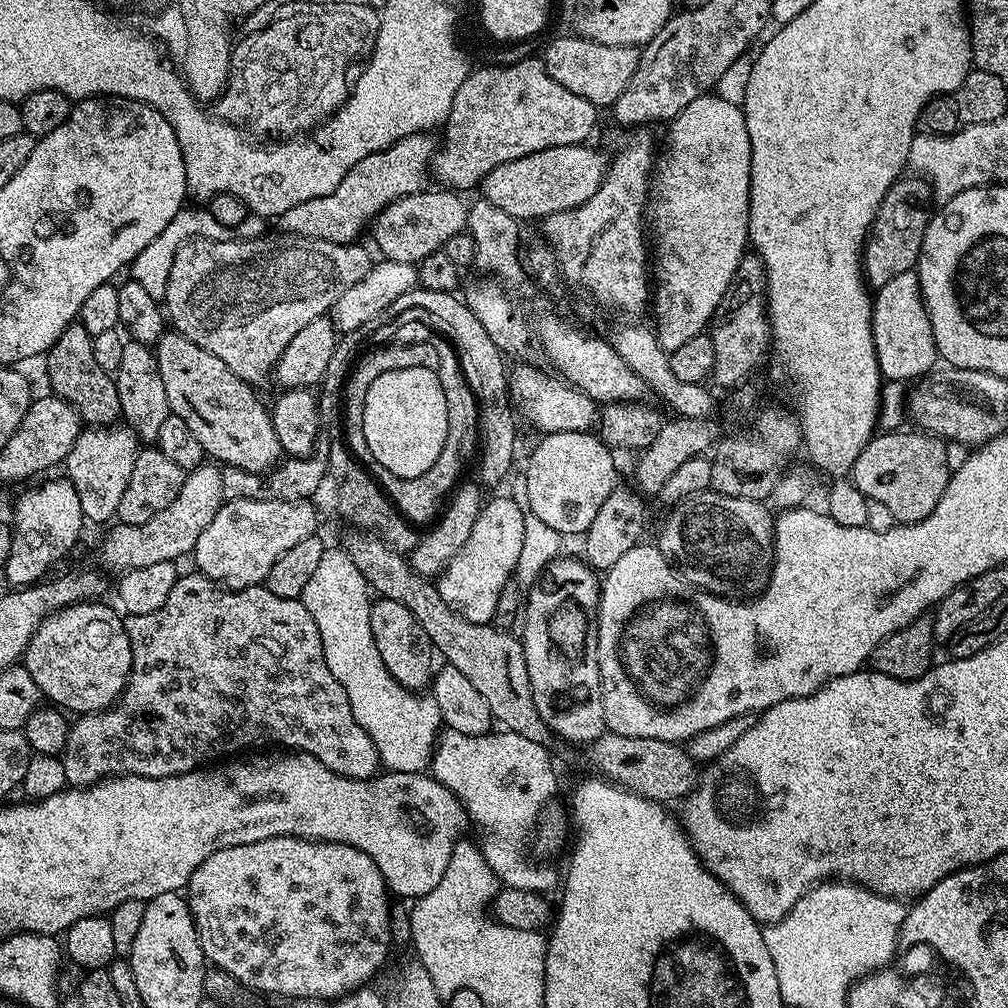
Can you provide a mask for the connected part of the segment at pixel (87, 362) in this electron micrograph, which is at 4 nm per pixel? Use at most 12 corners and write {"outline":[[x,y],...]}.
{"outline":[[74,322],[46,353],[51,391],[88,426],[121,419],[116,381]]}

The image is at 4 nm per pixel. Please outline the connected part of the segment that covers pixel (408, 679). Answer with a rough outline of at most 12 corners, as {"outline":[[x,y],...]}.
{"outline":[[402,602],[369,607],[374,646],[404,688],[427,689],[434,649]]}

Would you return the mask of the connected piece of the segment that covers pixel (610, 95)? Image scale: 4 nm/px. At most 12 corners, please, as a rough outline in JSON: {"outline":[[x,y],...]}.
{"outline":[[579,34],[544,48],[548,76],[611,106],[638,70],[640,48]]}

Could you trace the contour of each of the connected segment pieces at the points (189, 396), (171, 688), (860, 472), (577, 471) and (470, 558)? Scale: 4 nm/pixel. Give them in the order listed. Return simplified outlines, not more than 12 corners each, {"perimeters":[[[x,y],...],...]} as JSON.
{"perimeters":[[[175,330],[154,351],[169,413],[229,468],[281,459],[271,411]],[[192,570],[128,616],[132,672],[71,721],[68,784],[251,744],[380,755],[303,599]],[[873,435],[852,483],[893,521],[932,513],[950,475],[945,441]],[[591,431],[547,433],[528,460],[533,512],[583,534],[617,487]],[[491,497],[435,581],[487,624],[518,566],[525,509]]]}

